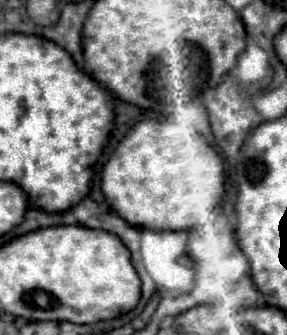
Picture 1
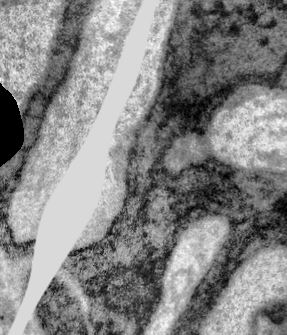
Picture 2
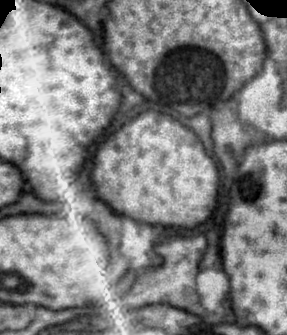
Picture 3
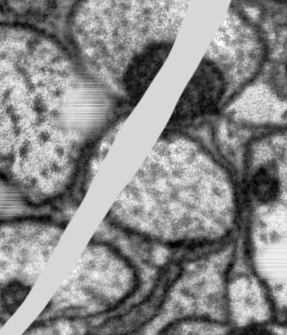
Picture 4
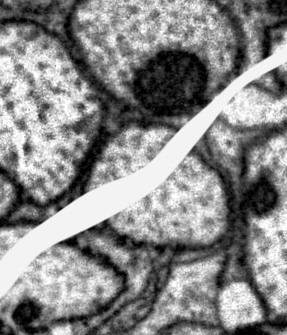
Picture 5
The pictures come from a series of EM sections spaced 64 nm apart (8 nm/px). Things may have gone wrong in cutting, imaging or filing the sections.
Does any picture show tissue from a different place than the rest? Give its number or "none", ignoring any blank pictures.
2

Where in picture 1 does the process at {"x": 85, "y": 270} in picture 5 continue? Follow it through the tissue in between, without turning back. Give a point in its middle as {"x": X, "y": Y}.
{"x": 73, "y": 275}

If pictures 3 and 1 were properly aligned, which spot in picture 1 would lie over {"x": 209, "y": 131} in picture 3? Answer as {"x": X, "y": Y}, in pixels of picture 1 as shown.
{"x": 201, "y": 123}

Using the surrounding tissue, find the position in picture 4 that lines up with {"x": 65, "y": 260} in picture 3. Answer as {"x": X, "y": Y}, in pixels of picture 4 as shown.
{"x": 87, "y": 271}

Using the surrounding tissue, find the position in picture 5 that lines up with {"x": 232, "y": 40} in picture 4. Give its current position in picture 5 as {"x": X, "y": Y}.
{"x": 211, "y": 27}

